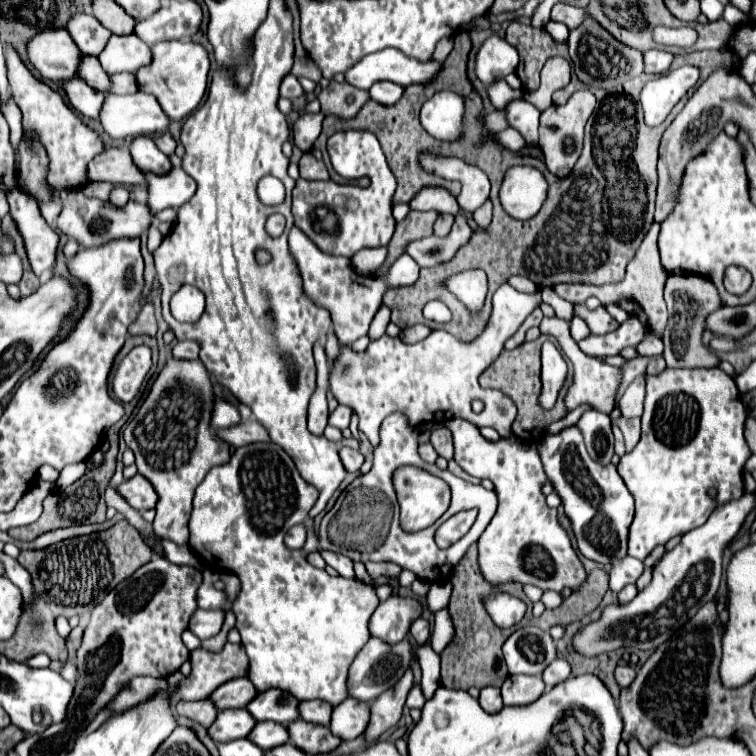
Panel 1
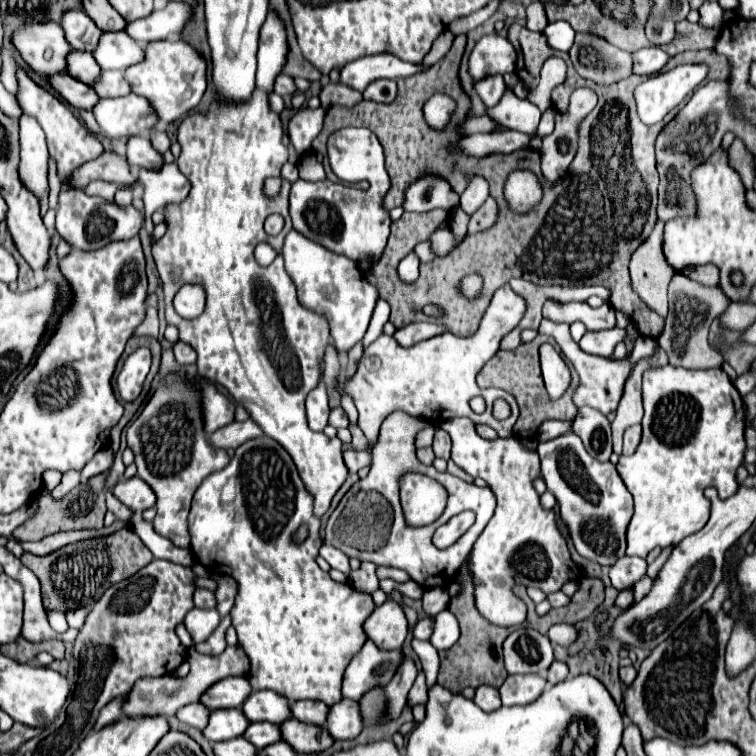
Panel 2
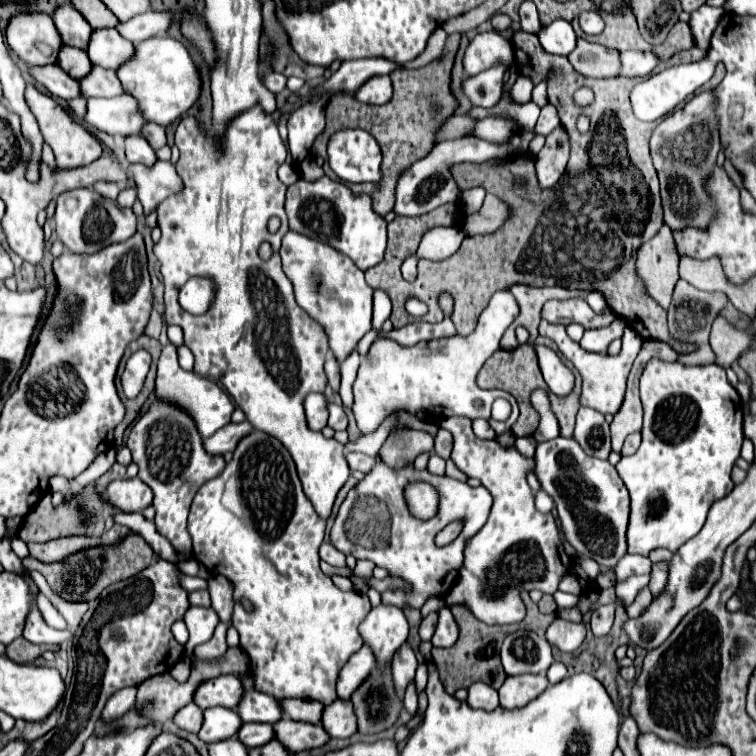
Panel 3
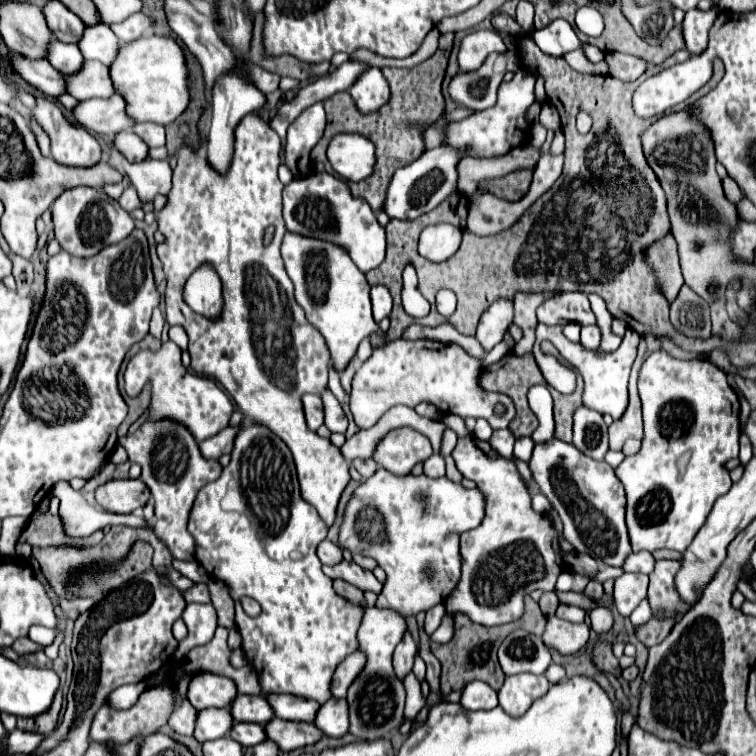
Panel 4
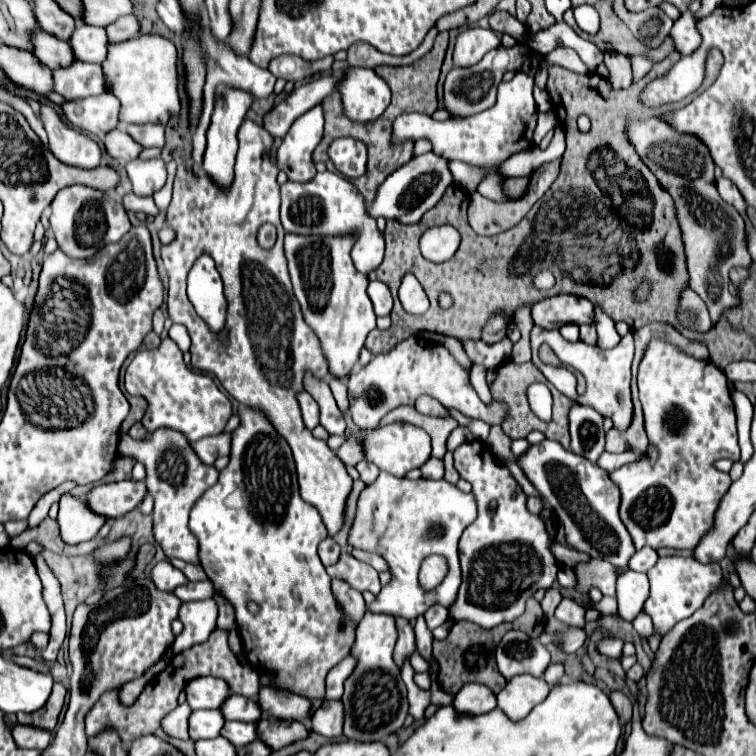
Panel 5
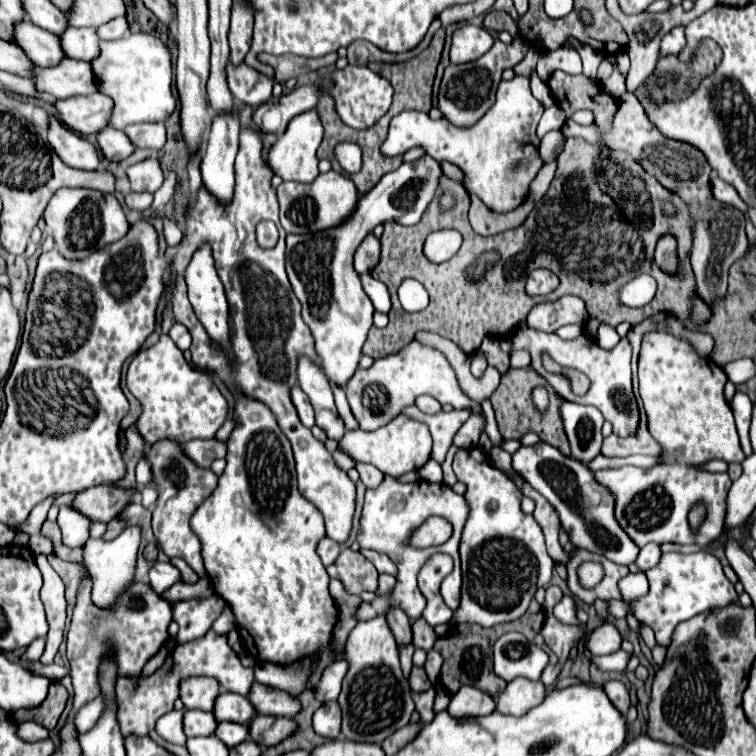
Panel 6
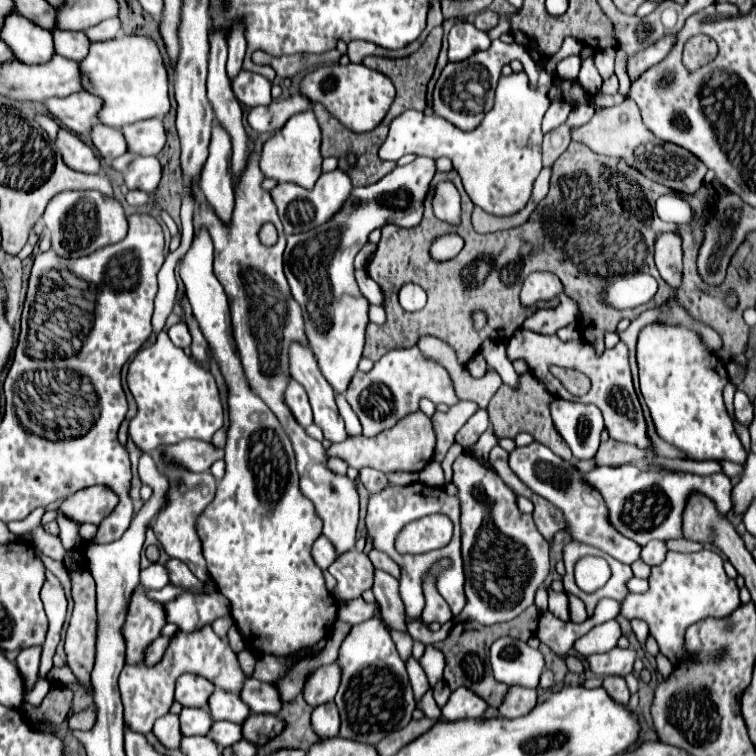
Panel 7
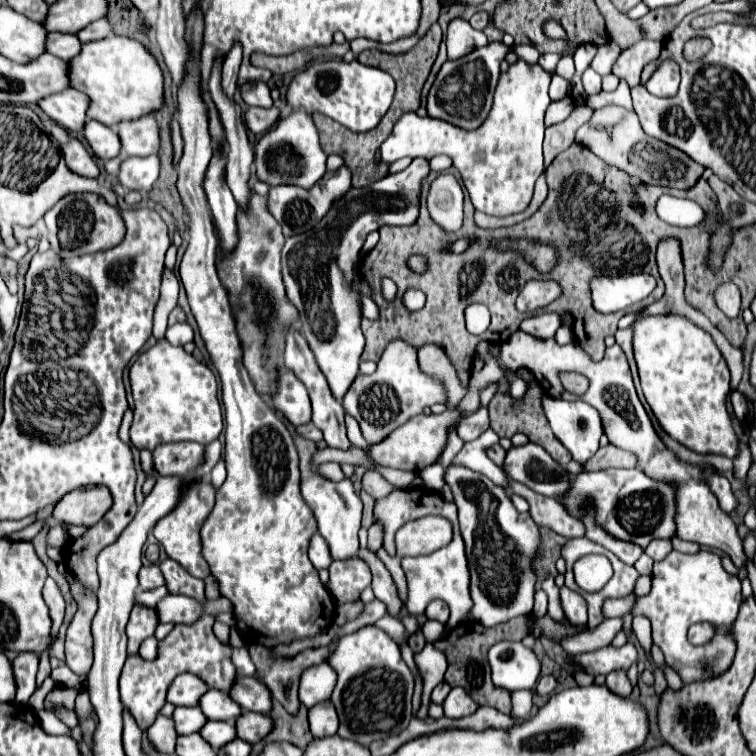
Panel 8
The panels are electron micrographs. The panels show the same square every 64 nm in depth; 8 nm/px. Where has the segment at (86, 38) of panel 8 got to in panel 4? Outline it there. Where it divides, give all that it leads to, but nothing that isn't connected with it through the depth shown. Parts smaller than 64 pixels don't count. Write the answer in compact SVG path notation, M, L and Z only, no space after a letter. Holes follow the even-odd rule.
M138 12L138 14L132 14L128 20L120 22L120 24L112 24L110 26L116 36L122 40L122 42L132 42L132 40L138 40L142 36L148 36L152 34L154 30L154 20L144 14L144 12Z

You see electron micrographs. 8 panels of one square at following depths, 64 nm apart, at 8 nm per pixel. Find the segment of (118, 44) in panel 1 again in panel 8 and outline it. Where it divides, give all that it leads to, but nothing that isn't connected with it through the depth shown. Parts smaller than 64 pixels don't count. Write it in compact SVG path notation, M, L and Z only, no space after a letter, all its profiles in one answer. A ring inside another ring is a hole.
M50 32L48 34L48 52L54 56L60 56L62 60L72 60L80 54L82 42L76 34L62 34L62 32Z

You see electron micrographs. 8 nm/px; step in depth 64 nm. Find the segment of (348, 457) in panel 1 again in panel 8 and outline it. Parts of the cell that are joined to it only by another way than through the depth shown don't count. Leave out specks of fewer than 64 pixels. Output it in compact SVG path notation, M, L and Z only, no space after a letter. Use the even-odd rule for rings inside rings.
M366 470L364 478L362 478L362 488L372 496L372 498L380 498L386 496L390 490L394 490L394 486L376 470Z

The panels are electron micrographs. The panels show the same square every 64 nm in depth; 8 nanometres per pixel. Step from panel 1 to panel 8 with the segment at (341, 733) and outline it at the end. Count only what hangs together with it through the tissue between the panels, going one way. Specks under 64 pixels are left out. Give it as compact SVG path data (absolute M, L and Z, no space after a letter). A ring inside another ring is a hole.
M330 700L312 706L310 712L308 712L308 720L310 720L310 732L314 734L314 738L334 736L336 730L338 730L336 708Z

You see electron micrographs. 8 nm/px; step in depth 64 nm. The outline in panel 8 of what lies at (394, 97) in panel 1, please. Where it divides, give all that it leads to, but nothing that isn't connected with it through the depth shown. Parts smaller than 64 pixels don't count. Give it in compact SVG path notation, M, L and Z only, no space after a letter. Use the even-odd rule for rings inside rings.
M342 60L316 62L304 72L296 74L288 86L288 104L292 110L304 108L310 114L322 112L352 132L368 132L378 126L382 116L388 112L394 98L394 80L390 74L378 68L370 68L352 60L350 64Z

